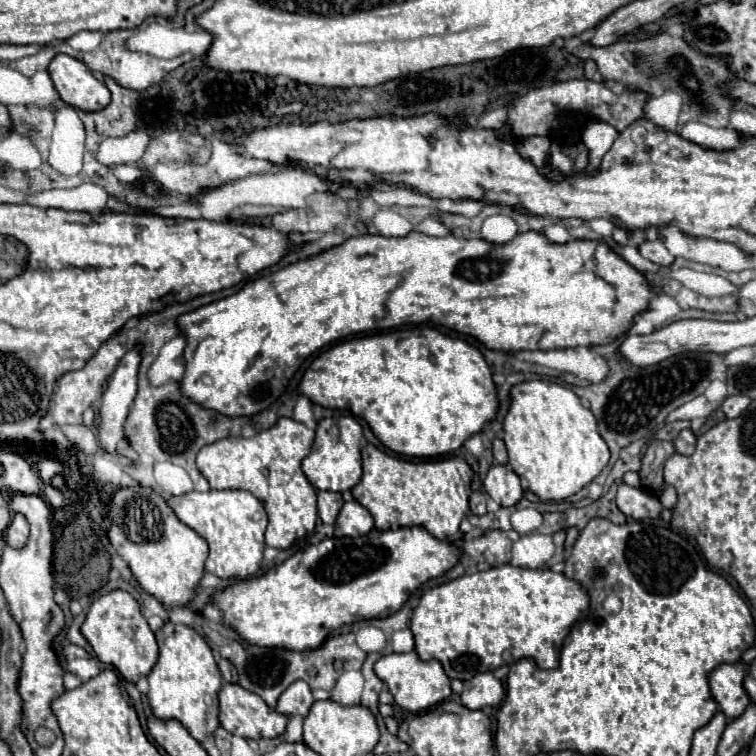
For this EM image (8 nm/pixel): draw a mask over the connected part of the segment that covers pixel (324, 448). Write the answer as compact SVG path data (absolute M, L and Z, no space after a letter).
M352 414L337 415L319 421L311 453L303 459L303 473L315 489L347 491L361 479L361 440L363 429Z

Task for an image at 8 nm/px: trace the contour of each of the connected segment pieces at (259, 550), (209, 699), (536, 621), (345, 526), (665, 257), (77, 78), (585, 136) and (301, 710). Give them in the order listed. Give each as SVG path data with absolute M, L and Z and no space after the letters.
M189 491L179 497L171 497L169 507L175 515L193 531L197 531L209 543L209 557L205 569L219 579L247 579L257 573L263 559L263 533L267 527L267 513L261 501L249 491Z
M167 623L155 633L159 643L159 661L149 673L149 705L157 719L179 721L193 739L203 743L219 729L219 689L221 673L211 647L205 639L187 625Z
M505 563L487 571L467 573L445 585L433 587L421 597L419 607L411 617L411 631L415 635L415 651L421 655L421 659L439 659L451 679L469 681L481 671L493 671L523 657L533 659L541 669L559 667L563 639L567 637L571 625L577 623L579 617L585 619L587 615L589 595L575 579L569 579L563 573L555 573L551 569L523 569Z
M349 501L343 505L337 521L335 521L335 537L359 537L373 529L371 513L359 505L357 501Z
M657 239L657 241L645 241L645 243L639 247L639 253L641 253L643 257L647 257L649 261L653 261L653 263L657 263L657 265L663 265L663 267L669 267L669 265L675 261L675 257L667 251L667 247L663 245L661 239Z
M57 55L51 61L51 65L49 65L49 75L51 75L51 79L55 83L55 89L59 91L61 99L65 103L81 109L81 111L101 111L111 101L111 93L105 87L105 83L101 83L99 79L95 79L93 73L91 73L91 69L83 61L79 61L79 59L73 59L69 55Z
M589 119L585 121L583 129L581 129L581 141L587 145L589 149L589 165L587 165L587 173L595 173L599 163L601 163L601 157L611 149L615 137L619 133L609 125L609 123L603 123L599 119Z
M295 681L293 685L289 685L281 693L275 709L283 715L301 715L301 717L305 717L313 703L315 703L315 699L311 695L309 685L305 681Z

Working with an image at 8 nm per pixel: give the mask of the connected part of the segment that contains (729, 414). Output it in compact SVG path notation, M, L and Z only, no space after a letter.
M731 395L731 397L727 397L727 399L723 401L721 409L723 409L723 413L725 413L727 419L733 419L733 417L741 415L741 411L745 411L745 407L747 407L749 403L751 403L751 399L745 397L745 395Z

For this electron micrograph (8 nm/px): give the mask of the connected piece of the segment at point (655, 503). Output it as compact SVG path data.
M621 483L617 489L617 507L623 515L643 521L643 519L655 519L661 513L661 503L655 495L649 495L649 491L641 487L631 487Z

